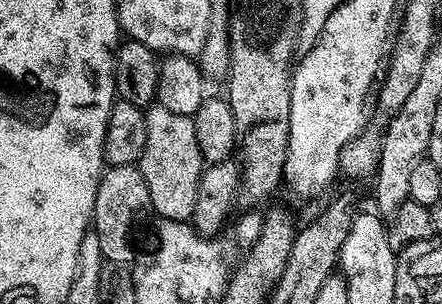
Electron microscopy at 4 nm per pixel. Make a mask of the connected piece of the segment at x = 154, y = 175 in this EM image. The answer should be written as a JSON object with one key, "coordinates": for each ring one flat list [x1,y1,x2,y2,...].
{"coordinates":[[157,102,145,109,145,113,148,139,136,167,144,174,144,182,148,182,152,209,157,215,159,212,162,220,189,221,196,210,196,196,204,167,200,145,196,142,196,126,191,117,176,114]]}

